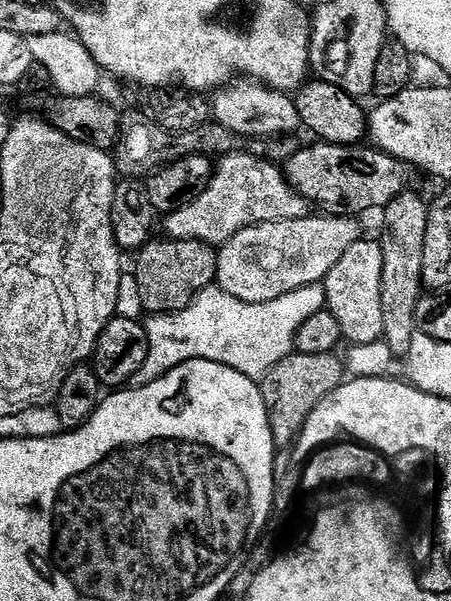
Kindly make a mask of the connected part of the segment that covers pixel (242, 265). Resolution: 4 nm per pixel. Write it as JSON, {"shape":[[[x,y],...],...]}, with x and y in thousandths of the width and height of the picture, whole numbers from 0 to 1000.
{"shape":[[[687,356],[670,366],[568,373],[521,389],[488,414],[479,471],[488,481],[552,504],[601,502],[639,484],[721,466],[761,423],[803,398],[789,364],[765,356]]]}

